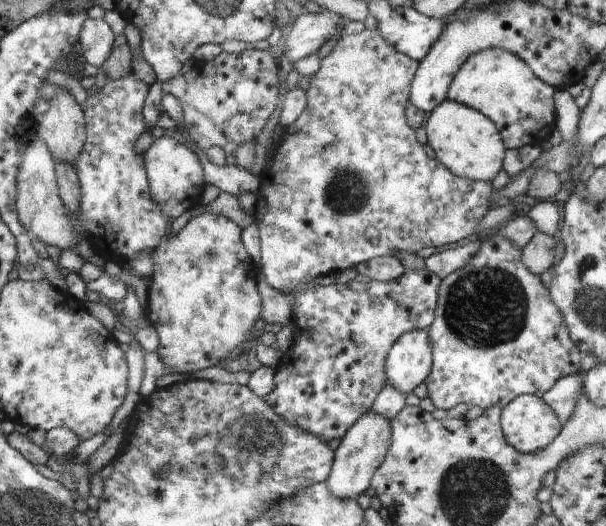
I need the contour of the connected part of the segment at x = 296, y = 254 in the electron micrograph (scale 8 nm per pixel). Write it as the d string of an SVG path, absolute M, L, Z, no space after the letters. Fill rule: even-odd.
M366 28L358 34L341 33L337 36L338 42L328 56L320 60L320 68L311 78L311 86L306 92L308 105L301 116L293 124L279 129L275 147L267 159L267 168L259 174L261 186L257 194L254 220L262 234L260 272L265 276L267 284L282 293L289 293L293 288L291 282L311 282L317 276L327 276L345 268L357 267L358 264L366 263L375 257L399 252L415 253L423 248L439 248L447 244L455 244L463 238L467 238L475 228L479 230L481 220L487 214L489 208L489 196L492 182L467 180L455 175L446 167L432 158L427 158L425 148L419 144L413 127L406 120L406 109L409 107L411 83L418 72L418 61L397 52L387 44L386 37L379 29ZM375 228L379 232L379 240L370 242L367 239L367 230Z

